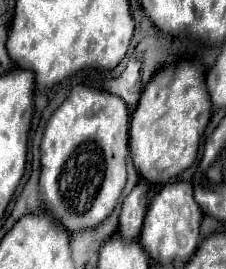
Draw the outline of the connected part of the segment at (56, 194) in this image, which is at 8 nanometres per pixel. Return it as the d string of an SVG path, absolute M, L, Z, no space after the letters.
M74 86L46 124L40 144L40 196L52 216L70 232L96 228L114 210L126 184L130 114L120 96Z

